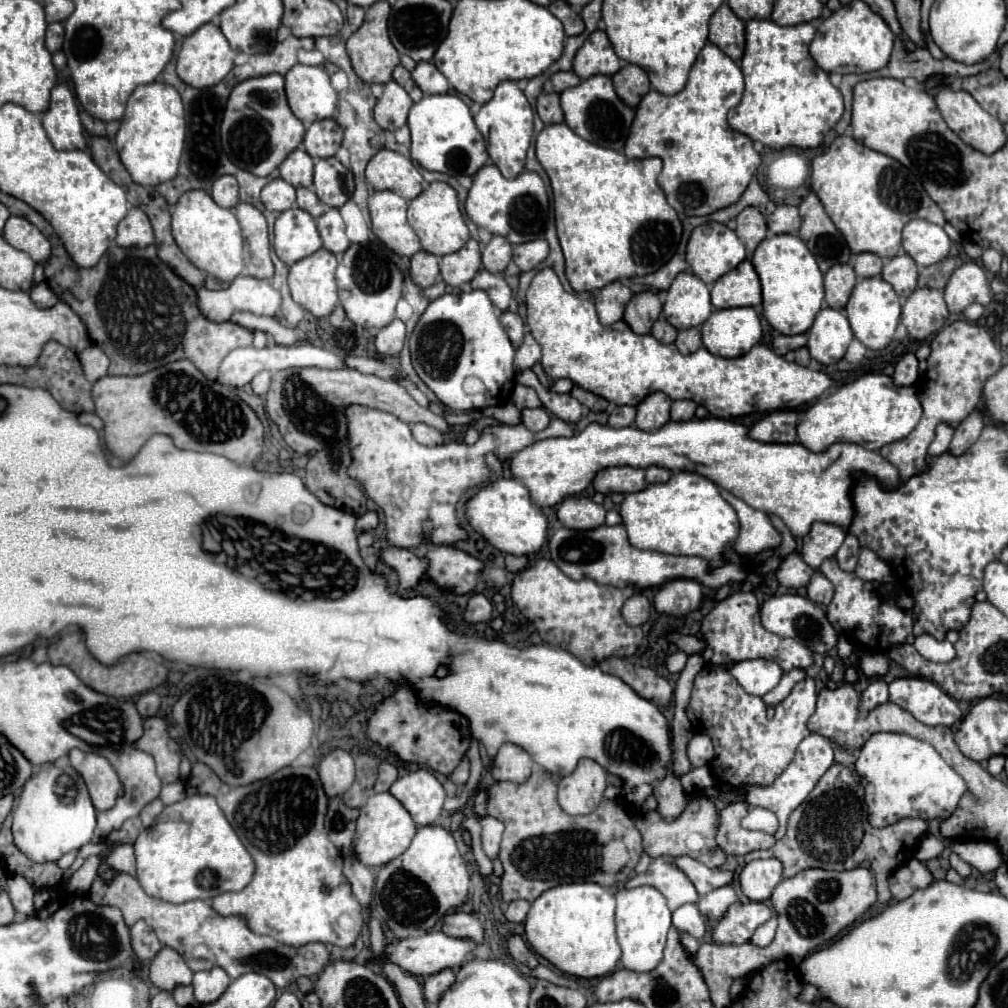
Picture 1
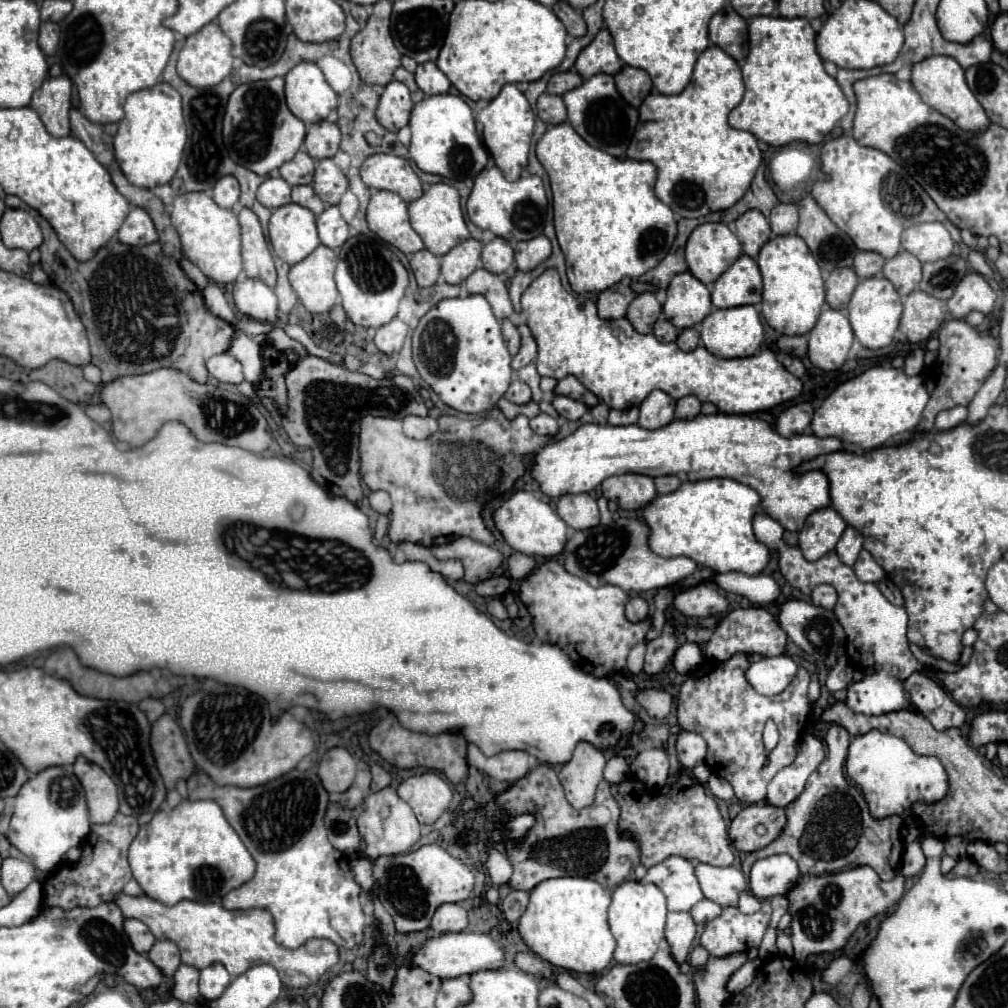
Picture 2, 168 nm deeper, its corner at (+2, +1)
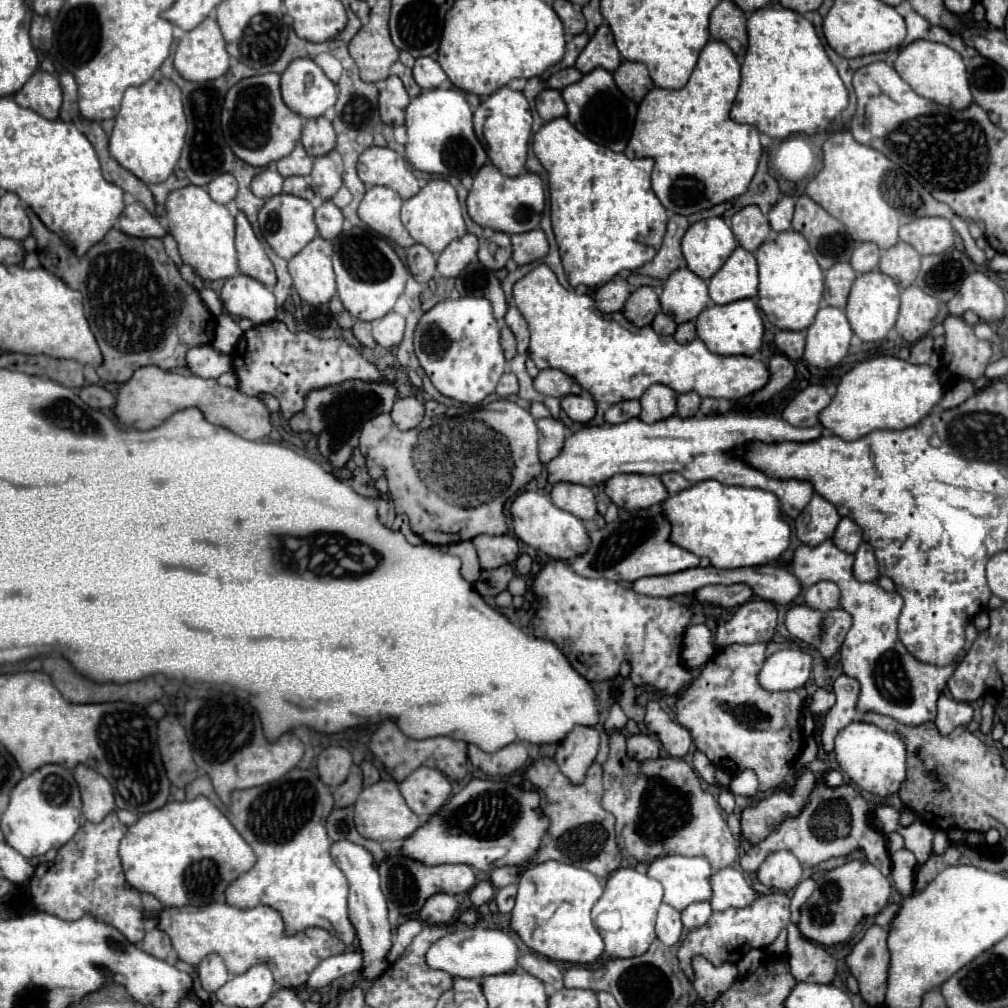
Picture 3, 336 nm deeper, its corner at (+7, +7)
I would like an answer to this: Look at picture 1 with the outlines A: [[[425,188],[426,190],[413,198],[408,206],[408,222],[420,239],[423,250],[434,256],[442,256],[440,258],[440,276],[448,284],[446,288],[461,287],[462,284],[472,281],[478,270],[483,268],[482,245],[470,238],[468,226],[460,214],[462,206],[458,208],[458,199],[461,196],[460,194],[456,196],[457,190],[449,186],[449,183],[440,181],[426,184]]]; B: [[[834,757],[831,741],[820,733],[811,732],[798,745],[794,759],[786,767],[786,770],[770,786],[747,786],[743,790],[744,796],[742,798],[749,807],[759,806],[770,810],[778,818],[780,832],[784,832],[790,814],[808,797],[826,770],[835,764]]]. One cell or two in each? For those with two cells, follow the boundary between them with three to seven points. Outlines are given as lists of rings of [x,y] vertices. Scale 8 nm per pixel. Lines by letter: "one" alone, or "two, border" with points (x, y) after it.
A: two, border (470, 240), (468, 239), (455, 251), (442, 256)
B: one

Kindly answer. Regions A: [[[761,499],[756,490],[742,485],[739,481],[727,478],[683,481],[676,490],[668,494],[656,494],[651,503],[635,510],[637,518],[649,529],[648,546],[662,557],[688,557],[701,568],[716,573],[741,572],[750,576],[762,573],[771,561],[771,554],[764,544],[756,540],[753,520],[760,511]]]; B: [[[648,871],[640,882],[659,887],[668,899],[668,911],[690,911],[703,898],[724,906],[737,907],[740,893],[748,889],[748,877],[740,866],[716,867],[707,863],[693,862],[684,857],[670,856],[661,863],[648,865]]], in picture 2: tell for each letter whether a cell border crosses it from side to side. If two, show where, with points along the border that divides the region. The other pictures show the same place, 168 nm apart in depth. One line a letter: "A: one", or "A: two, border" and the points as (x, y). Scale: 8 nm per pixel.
A: one
B: two, border (695, 862), (693, 870), (699, 889), (704, 897)

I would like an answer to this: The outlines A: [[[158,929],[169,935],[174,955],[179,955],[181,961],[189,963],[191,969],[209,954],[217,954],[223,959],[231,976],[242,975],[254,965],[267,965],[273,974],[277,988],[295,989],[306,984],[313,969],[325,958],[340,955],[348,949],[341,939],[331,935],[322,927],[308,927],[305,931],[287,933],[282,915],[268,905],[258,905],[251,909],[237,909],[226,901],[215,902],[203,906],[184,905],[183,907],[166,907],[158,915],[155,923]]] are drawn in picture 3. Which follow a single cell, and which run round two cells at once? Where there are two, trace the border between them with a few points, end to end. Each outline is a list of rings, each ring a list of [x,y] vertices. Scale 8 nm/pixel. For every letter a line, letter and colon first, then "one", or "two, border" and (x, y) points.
A: one

